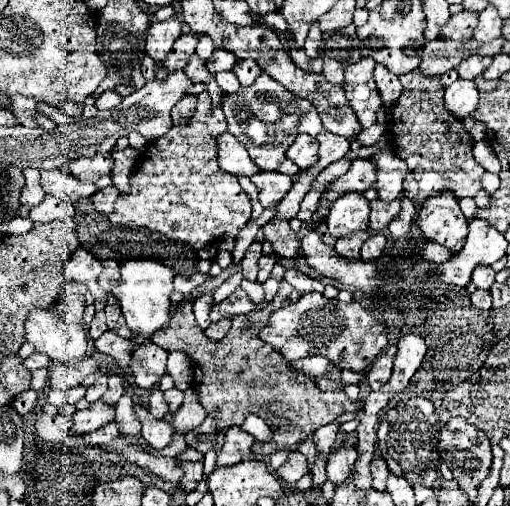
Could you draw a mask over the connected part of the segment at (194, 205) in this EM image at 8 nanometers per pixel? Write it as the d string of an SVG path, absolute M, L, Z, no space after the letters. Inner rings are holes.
M208 91L200 93L198 105L194 109L194 117L188 127L172 127L164 137L148 143L142 149L140 169L130 177L130 193L116 199L110 221L130 229L148 229L154 233L162 233L170 239L184 241L194 249L202 249L224 235L238 237L242 227L250 219L252 203L250 197L242 191L238 179L222 171L218 165L218 149L216 149L218 135L226 131L228 131L228 123L222 111L222 101L216 107L212 107L210 93Z

